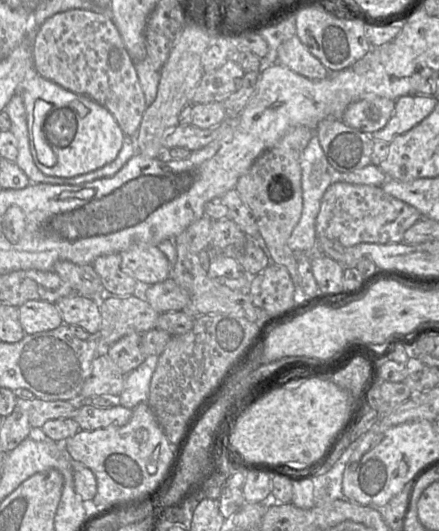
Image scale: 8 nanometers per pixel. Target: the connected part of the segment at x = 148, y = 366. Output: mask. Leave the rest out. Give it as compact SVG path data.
M156 355L146 356L141 365L125 376L124 388L119 395L121 406L133 410L138 404L147 402L158 359Z

